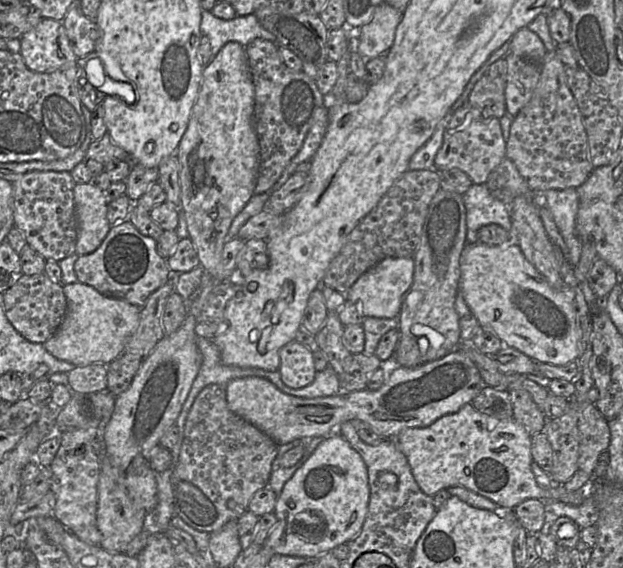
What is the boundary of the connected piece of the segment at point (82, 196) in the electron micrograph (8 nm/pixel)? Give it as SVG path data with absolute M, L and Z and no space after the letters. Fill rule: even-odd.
M82 183L75 185L73 194L77 215L75 253L80 256L95 251L112 225L107 220L107 200L102 190Z

